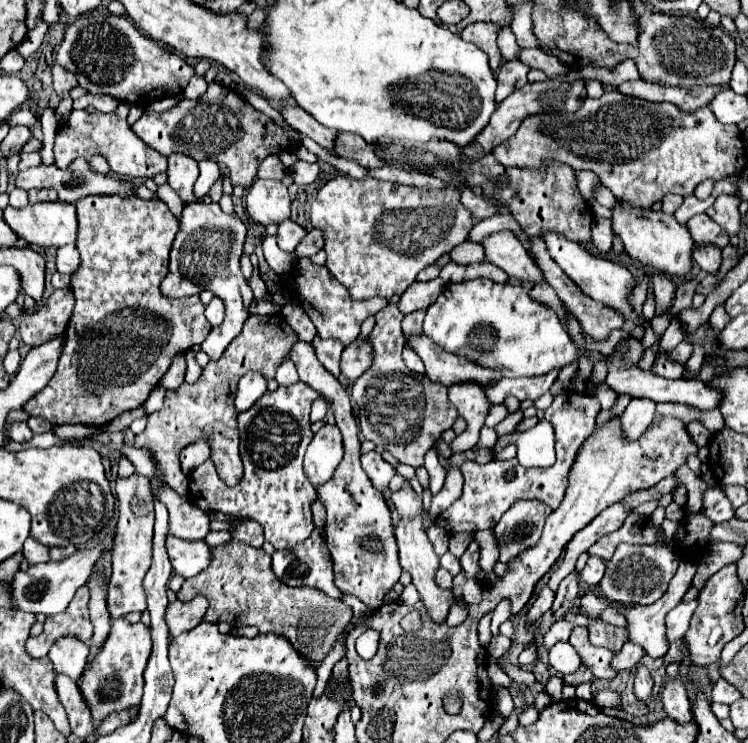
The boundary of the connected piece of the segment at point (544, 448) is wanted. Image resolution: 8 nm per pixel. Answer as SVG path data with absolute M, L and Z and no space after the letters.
M540 420L536 426L524 432L498 437L492 452L498 452L508 444L518 446L518 462L524 468L548 468L554 464L554 428L548 420Z

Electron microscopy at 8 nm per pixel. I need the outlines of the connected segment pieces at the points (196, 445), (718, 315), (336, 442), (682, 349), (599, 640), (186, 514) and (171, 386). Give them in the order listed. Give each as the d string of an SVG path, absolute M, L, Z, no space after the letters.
M196 440L196 442L188 444L180 452L180 462L182 462L184 474L188 474L188 472L192 472L192 468L200 466L200 462L204 462L204 458L210 458L210 446L206 444L206 440Z
M716 306L716 308L714 308L714 312L710 314L710 324L712 324L712 328L714 328L714 330L718 330L718 324L726 324L728 320L730 320L730 316L726 314L724 306Z
M324 424L314 434L304 454L304 472L312 482L312 486L320 486L320 482L332 478L334 470L342 462L342 456L344 456L344 448L338 426Z
M680 342L670 356L672 356L672 360L676 360L676 362L680 362L680 364L686 364L686 360L692 356L692 350L694 350L694 348L692 348L690 342Z
M594 622L588 626L588 638L594 646L604 646L610 652L618 652L622 648L622 644L626 642L626 630L612 626L612 624L604 624L604 622Z
M162 484L158 500L168 508L168 532L182 540L204 540L210 532L210 518L198 506L192 506L186 496L178 496Z
M180 354L172 360L172 366L168 368L168 374L164 374L160 386L164 386L166 390L176 390L184 382L184 372L186 372L186 360L184 354Z

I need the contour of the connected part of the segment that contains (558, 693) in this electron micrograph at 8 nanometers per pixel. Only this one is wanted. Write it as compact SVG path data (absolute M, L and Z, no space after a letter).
M553 676L548 680L544 689L547 694L552 698L553 702L558 702L562 700L562 688L562 680L556 676Z

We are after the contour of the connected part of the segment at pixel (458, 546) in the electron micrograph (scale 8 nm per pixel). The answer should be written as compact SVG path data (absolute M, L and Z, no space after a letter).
M460 532L460 534L450 536L450 552L456 558L460 558L472 540L474 540L474 534L468 534L468 532Z

